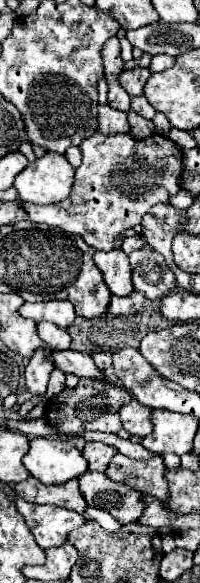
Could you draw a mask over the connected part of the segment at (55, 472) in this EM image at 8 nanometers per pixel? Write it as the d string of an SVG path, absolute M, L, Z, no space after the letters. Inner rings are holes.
M33 438L23 464L43 484L63 484L87 472L83 454L75 446L59 448L59 438Z

